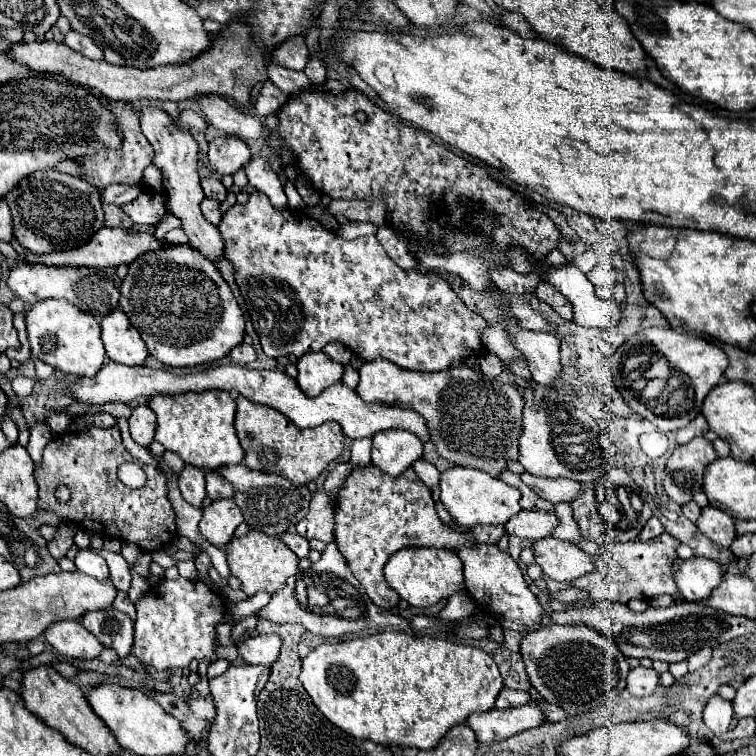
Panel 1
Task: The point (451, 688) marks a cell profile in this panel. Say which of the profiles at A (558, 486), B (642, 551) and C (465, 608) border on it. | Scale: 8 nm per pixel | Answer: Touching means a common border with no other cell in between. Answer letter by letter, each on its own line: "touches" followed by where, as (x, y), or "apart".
A: apart
B: apart
C: apart

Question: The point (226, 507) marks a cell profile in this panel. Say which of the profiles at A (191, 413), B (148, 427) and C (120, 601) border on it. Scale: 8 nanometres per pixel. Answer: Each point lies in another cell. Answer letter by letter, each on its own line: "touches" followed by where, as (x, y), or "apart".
A: apart
B: apart
C: apart

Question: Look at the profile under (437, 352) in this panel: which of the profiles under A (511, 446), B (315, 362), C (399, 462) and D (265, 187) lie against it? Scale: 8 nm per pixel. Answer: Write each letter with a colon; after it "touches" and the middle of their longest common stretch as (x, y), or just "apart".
A: touches (406, 368)
B: touches (310, 352)
C: apart
D: touches (269, 200)

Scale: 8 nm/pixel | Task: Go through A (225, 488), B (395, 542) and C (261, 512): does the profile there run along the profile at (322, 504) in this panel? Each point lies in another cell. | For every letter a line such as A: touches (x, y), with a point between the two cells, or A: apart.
A: apart
B: touches (333, 520)
C: touches (306, 513)

